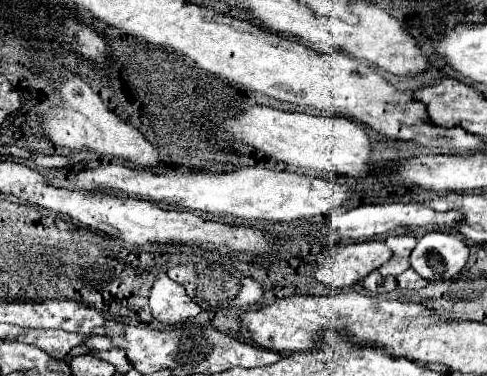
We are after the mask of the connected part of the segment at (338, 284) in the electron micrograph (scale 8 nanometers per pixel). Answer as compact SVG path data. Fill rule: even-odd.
M360 242L354 248L340 248L314 274L316 280L330 288L350 288L364 280L372 270L388 262L392 250L384 242Z

